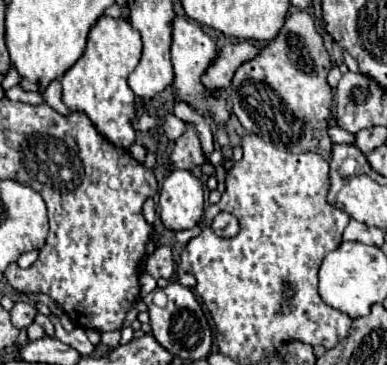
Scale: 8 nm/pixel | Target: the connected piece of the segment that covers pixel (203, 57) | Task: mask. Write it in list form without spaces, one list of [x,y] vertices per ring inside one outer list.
[[[174,17],[172,21],[172,65],[174,65],[174,83],[172,87],[176,89],[176,95],[180,101],[186,101],[190,107],[198,107],[202,111],[212,111],[214,121],[218,125],[222,125],[230,111],[226,107],[226,101],[220,99],[220,93],[210,95],[210,91],[202,91],[202,71],[206,71],[206,67],[210,65],[210,59],[214,59],[216,55],[216,43],[200,29],[200,25],[184,19],[184,17]]]

